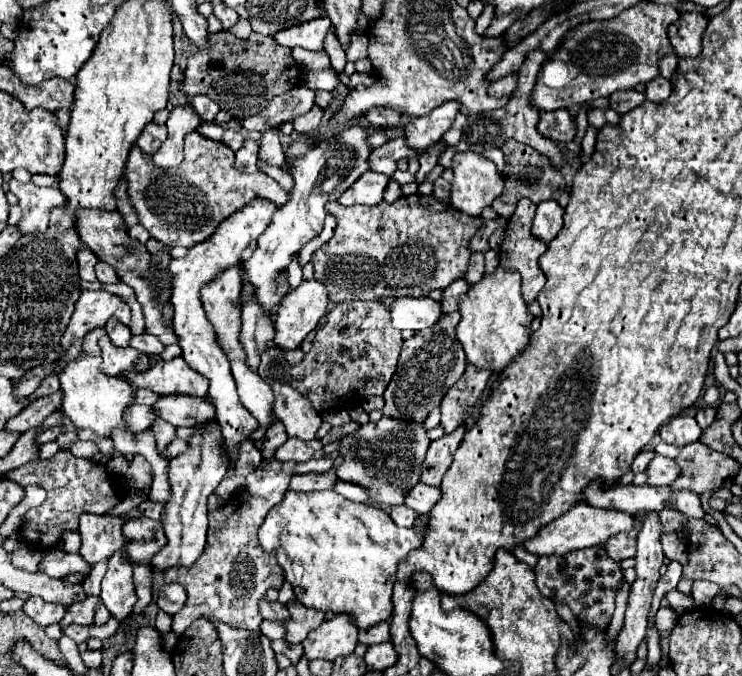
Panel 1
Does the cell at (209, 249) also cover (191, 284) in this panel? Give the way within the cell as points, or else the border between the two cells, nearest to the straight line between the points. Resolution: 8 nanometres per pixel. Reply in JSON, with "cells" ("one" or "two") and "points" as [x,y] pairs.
{"cells":"one","points":[[210,269]]}

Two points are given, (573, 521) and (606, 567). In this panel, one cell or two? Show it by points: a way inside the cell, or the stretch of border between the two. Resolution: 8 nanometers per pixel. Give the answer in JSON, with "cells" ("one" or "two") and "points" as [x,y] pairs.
{"cells":"two","points":[[539,557],[543,555],[564,555],[568,554],[568,552],[589,548],[590,546],[602,545]]}

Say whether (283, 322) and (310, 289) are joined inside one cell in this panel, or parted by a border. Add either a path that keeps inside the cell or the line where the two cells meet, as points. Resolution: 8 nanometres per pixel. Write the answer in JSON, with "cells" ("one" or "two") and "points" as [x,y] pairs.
{"cells":"one","points":[[294,308]]}

